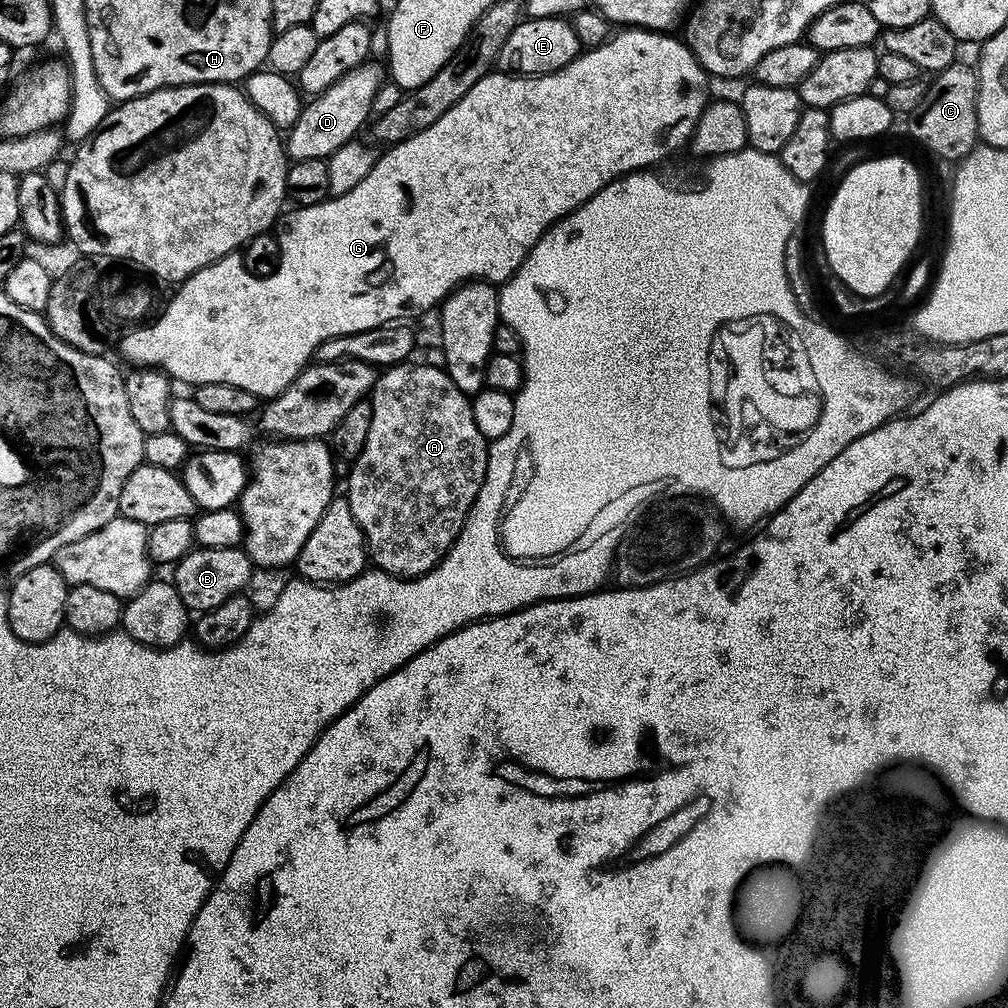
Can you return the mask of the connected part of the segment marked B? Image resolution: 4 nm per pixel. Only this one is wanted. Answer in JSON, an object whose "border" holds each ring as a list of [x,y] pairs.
{"border":[[[196,546],[178,561],[171,572],[170,583],[178,590],[178,598],[182,598],[189,613],[199,614],[212,612],[222,606],[226,598],[241,595],[252,580],[254,565],[243,547],[214,550]]]}

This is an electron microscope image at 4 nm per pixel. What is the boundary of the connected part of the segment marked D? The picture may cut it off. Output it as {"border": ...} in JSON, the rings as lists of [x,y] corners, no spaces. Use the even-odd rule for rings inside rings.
{"border":[[[365,62],[359,64],[354,70],[342,74],[334,86],[325,92],[313,95],[312,100],[301,107],[298,122],[287,129],[286,151],[289,161],[318,158],[327,160],[334,155],[343,144],[357,139],[361,135],[360,127],[369,123],[373,115],[375,95],[386,81],[386,68],[383,63],[372,64]]]}

